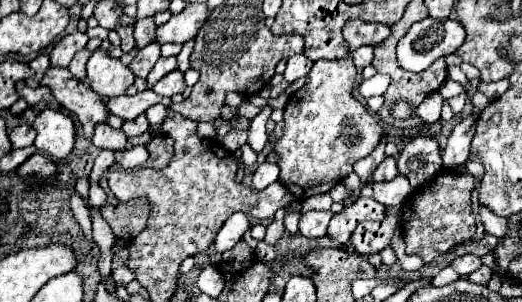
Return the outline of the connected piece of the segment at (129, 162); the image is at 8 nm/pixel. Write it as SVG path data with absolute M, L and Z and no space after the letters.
M136 145L130 151L118 151L116 153L116 163L122 169L136 169L148 159L148 149L144 145Z

